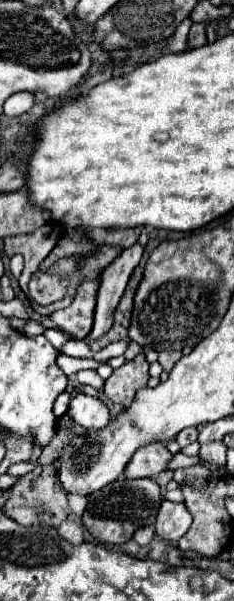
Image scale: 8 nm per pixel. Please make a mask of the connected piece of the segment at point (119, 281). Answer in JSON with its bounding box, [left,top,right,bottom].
[89,244,143,340]

